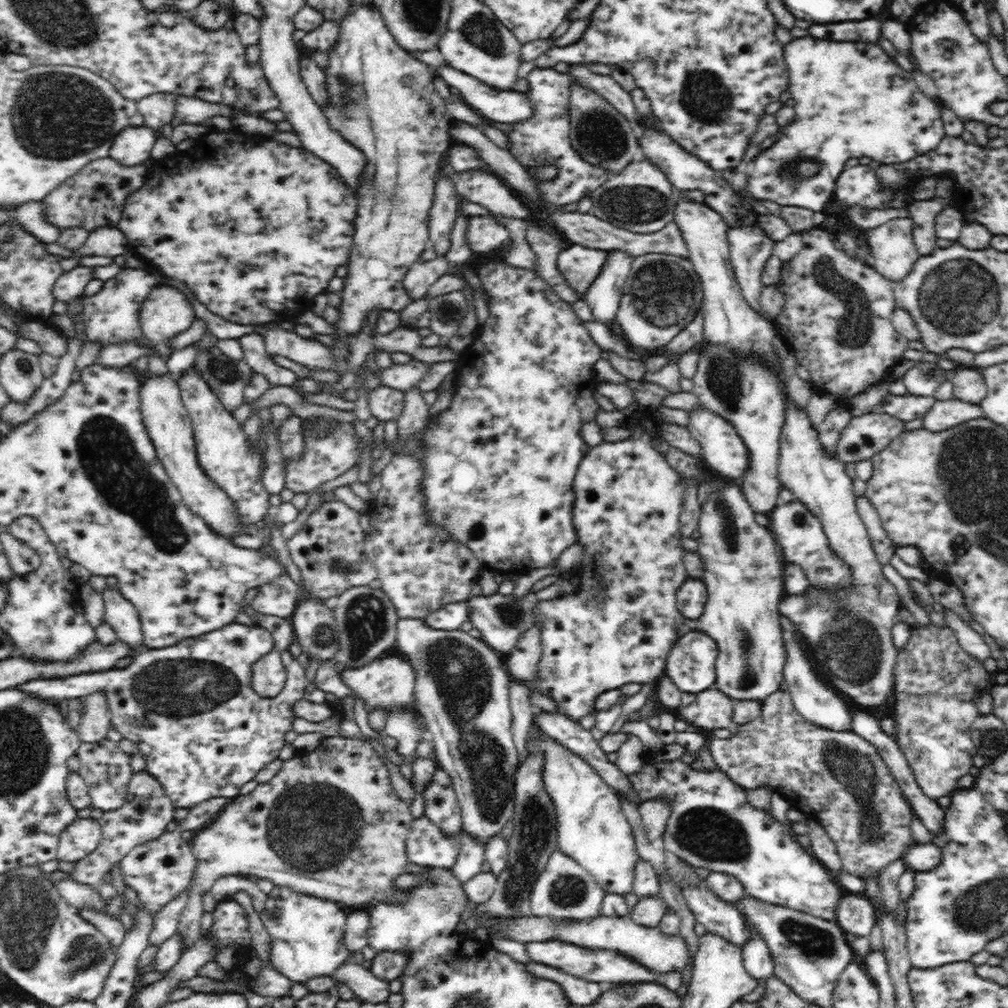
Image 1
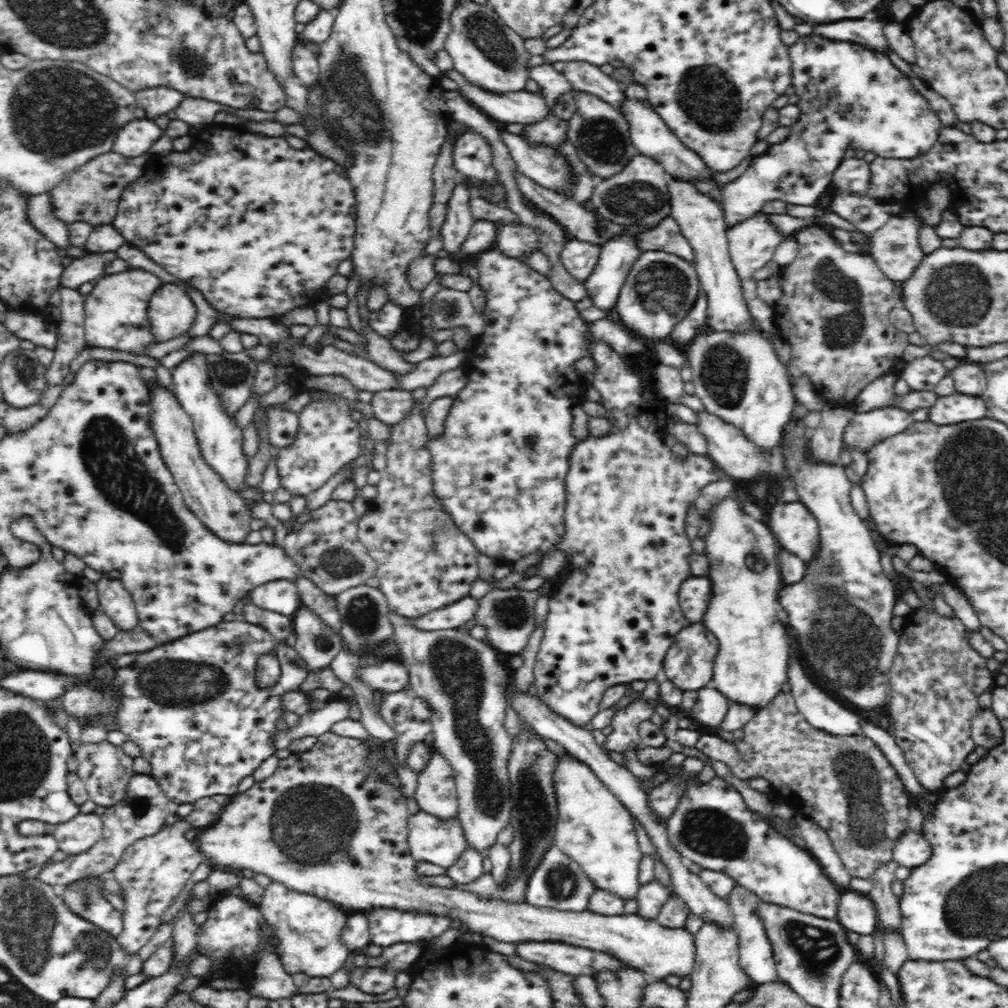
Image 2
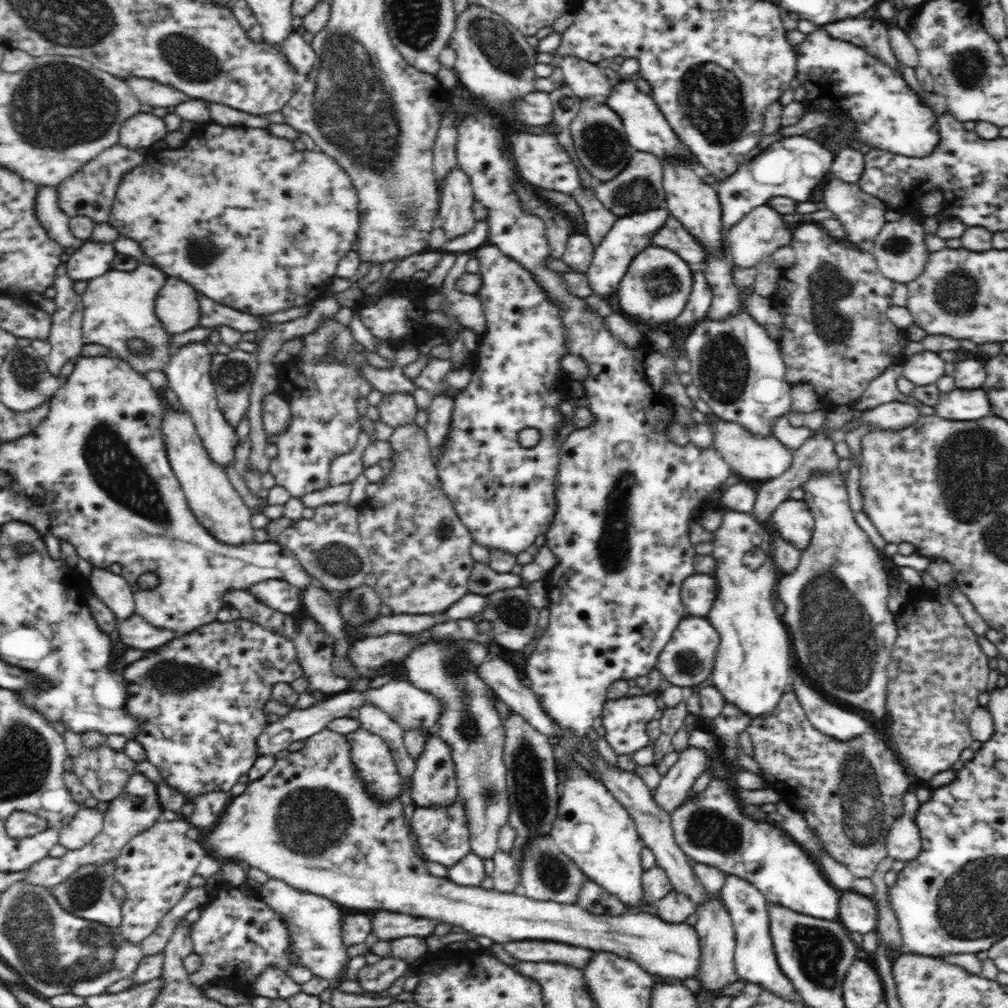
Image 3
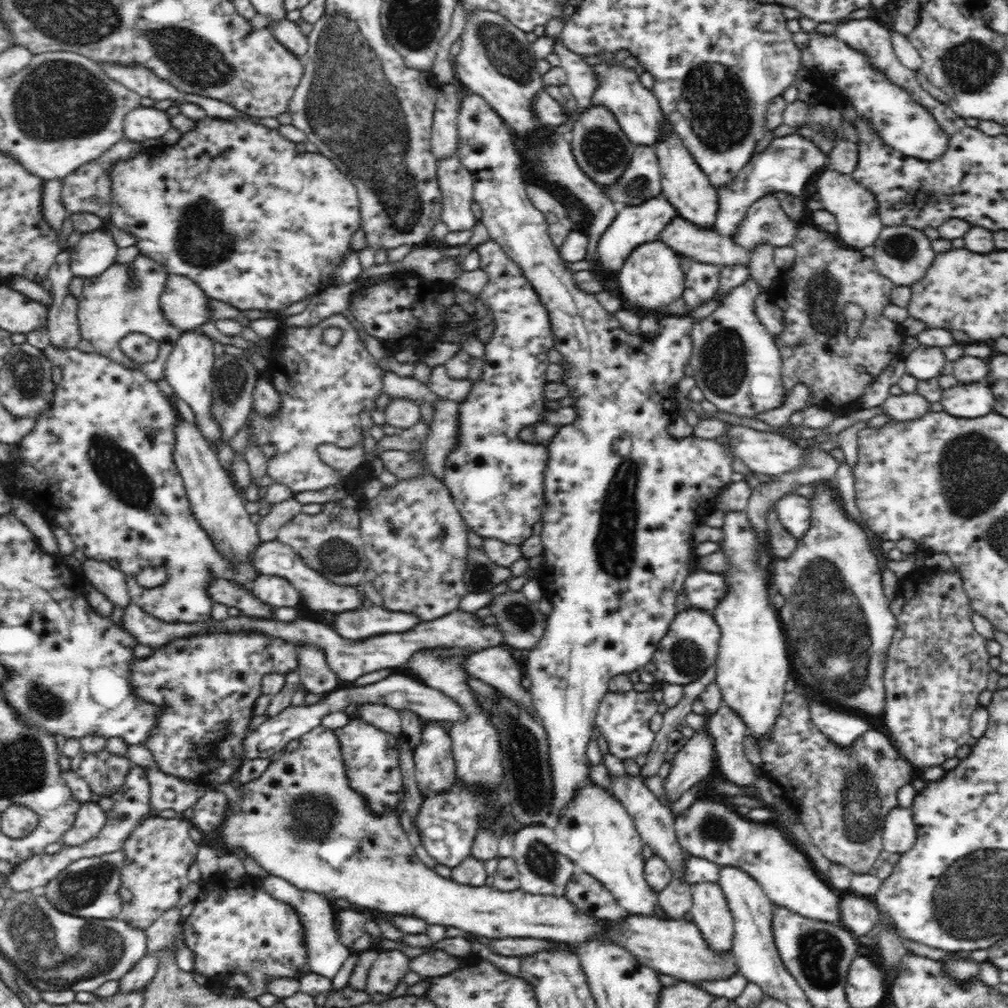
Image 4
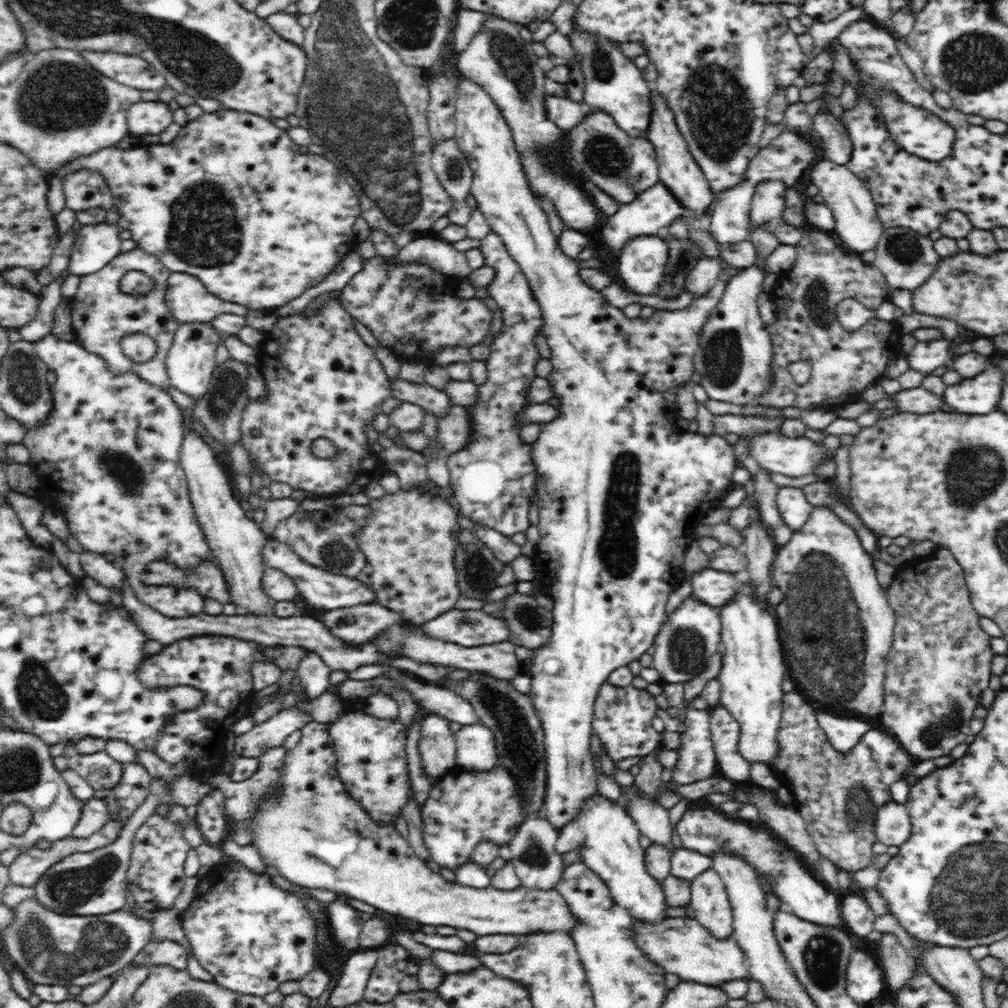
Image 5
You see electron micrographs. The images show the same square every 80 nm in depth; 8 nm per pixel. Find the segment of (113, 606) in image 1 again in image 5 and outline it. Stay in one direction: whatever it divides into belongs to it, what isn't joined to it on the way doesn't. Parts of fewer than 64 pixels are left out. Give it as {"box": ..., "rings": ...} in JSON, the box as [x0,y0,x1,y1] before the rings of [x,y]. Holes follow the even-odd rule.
{"box":[78,550,126,591],"rings":[[[87,550],[78,555],[86,576],[93,578],[108,589],[115,588],[122,591],[122,582],[126,576],[117,563],[111,563],[104,555]]]}

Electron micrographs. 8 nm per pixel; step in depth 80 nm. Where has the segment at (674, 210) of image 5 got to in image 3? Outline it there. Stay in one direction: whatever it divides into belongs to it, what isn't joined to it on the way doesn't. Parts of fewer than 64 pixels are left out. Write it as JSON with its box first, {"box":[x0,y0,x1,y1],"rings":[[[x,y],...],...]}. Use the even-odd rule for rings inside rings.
{"box":[587,207,669,301],"rings":[[[662,207],[654,208],[654,210],[644,210],[640,214],[622,216],[622,218],[615,220],[610,232],[595,247],[594,257],[587,273],[588,284],[594,290],[594,295],[608,301],[608,298],[617,293],[620,281],[628,271],[634,257],[650,246],[652,238],[660,232],[660,228],[664,226],[669,216],[669,210]]]}

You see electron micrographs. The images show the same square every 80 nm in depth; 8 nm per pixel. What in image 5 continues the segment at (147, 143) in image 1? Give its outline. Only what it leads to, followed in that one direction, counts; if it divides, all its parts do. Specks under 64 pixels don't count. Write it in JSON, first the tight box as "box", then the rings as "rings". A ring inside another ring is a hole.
{"box":[127,101,172,138],"rings":[[[142,101],[136,102],[130,106],[127,112],[127,125],[129,134],[134,134],[140,138],[143,134],[160,134],[172,124],[172,110],[168,104],[162,101]]]}

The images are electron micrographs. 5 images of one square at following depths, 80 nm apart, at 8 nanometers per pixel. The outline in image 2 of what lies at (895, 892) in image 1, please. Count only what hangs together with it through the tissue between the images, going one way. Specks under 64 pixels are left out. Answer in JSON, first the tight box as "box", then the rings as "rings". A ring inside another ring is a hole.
{"box":[867,860,901,933],"rings":[[[892,860],[879,866],[870,878],[873,885],[867,895],[876,907],[878,915],[877,928],[881,933],[886,929],[901,930],[900,905],[898,905],[898,898],[892,890],[892,882],[895,879],[894,872],[896,872],[898,866],[898,862]]]}

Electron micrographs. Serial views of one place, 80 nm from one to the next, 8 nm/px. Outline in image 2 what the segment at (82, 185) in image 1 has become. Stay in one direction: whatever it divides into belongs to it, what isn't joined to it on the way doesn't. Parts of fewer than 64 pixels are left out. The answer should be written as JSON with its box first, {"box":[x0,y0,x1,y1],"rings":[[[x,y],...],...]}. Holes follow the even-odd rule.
{"box":[49,151,150,225],"rings":[[[110,151],[89,160],[49,191],[55,217],[66,224],[87,222],[92,225],[112,225],[122,190],[128,184],[132,184],[136,178],[140,178],[150,162],[148,151],[134,158],[126,158],[117,152]]]}

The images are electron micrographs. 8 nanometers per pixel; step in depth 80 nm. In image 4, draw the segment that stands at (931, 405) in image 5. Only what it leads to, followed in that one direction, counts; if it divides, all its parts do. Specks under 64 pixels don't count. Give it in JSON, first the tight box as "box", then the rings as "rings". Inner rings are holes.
{"box":[881,392,932,422],"rings":[[[908,392],[902,395],[890,395],[881,404],[888,421],[904,422],[904,420],[916,420],[922,418],[930,411],[932,402],[920,396],[917,392]]]}

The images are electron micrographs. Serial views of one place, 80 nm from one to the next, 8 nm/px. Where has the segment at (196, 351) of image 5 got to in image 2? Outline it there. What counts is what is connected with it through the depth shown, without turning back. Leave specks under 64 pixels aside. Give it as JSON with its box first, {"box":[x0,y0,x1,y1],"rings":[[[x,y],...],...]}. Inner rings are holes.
{"box":[172,353,261,511],"rings":[[[203,353],[192,354],[190,358],[184,358],[181,364],[172,369],[172,391],[176,400],[180,401],[184,412],[193,420],[193,427],[199,448],[204,460],[213,468],[213,471],[235,492],[243,498],[246,509],[251,511],[254,502],[261,500],[258,488],[246,485],[248,474],[248,457],[242,453],[243,429],[240,428],[235,417],[228,415],[224,410],[220,397],[210,385],[208,379],[208,366]]]}

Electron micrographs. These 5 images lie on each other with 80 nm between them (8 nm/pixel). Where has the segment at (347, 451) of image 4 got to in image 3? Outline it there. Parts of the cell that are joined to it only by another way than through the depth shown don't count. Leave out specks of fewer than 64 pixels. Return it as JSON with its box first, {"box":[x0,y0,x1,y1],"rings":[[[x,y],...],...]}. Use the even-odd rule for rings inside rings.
{"box":[327,429,373,486],"rings":[[[360,429],[356,446],[348,454],[340,454],[330,462],[330,476],[327,486],[352,483],[353,480],[364,472],[362,456],[367,446],[373,442],[367,432]]]}

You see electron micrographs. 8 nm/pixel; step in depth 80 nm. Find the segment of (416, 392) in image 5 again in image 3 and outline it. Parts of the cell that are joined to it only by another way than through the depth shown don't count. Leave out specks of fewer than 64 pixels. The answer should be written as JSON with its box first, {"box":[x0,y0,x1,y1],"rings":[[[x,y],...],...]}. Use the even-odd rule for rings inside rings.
{"box":[362,364,417,395],"rings":[[[364,364],[362,375],[373,386],[374,390],[378,390],[384,395],[388,393],[408,393],[412,395],[417,389],[412,380],[404,377],[403,368],[400,367],[394,366],[380,370],[380,368],[374,368],[370,364]]]}

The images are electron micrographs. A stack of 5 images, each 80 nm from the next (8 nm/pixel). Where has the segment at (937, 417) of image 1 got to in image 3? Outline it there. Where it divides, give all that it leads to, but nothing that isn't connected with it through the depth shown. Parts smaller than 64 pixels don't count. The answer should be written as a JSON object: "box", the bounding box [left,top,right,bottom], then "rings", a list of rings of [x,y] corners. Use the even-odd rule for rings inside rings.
{"box":[935,388,991,420],"rings":[[[954,388],[940,393],[935,415],[946,420],[978,420],[991,414],[991,406],[982,388]]]}

